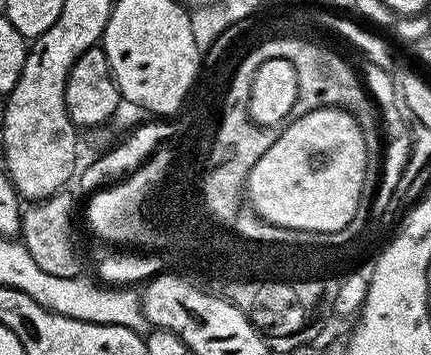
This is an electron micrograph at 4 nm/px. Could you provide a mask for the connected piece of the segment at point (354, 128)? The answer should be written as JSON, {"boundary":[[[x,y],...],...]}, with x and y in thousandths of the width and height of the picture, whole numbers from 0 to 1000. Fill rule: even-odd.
{"boundary":[[[738,301],[719,310],[717,315],[701,315],[696,327],[698,330],[682,327],[652,366],[664,363],[657,366],[652,377],[640,377],[640,383],[631,389],[624,423],[619,423],[601,454],[592,459],[587,476],[578,487],[578,499],[568,510],[564,532],[573,546],[575,575],[596,608],[608,617],[608,623],[624,625],[631,634],[643,634],[647,642],[689,648],[710,662],[724,662],[724,656],[761,662],[807,639],[807,631],[814,628],[817,611],[826,600],[835,544],[842,538],[842,515],[849,510],[847,485],[852,482],[852,414],[842,403],[842,380],[838,377],[838,358],[831,332],[821,330],[819,321],[800,304]]]}

